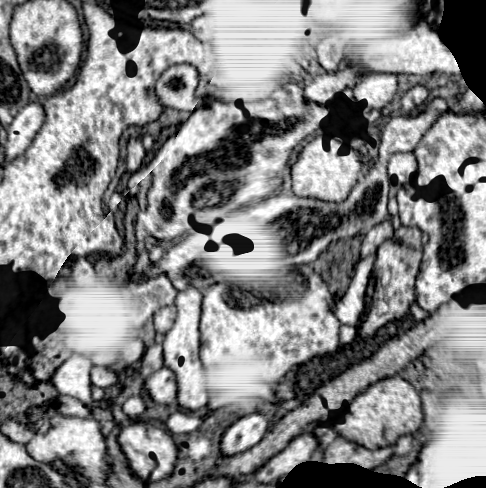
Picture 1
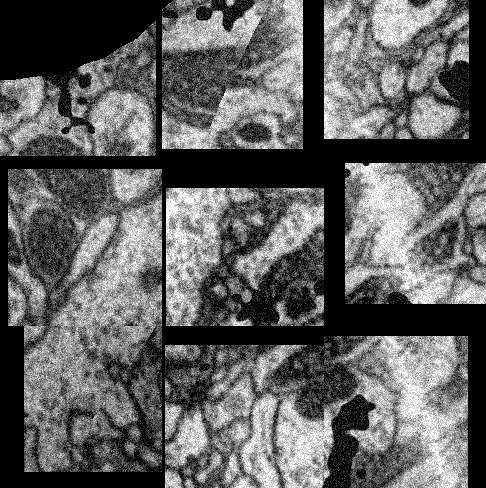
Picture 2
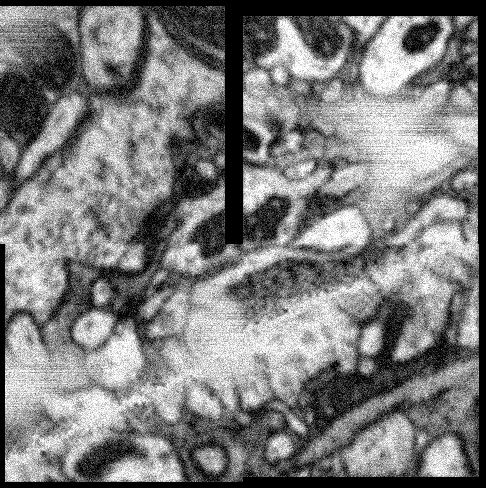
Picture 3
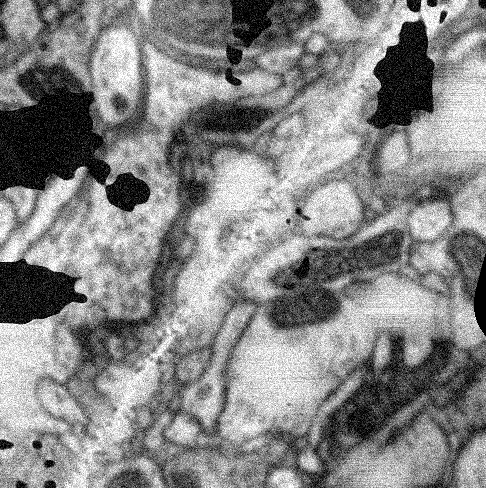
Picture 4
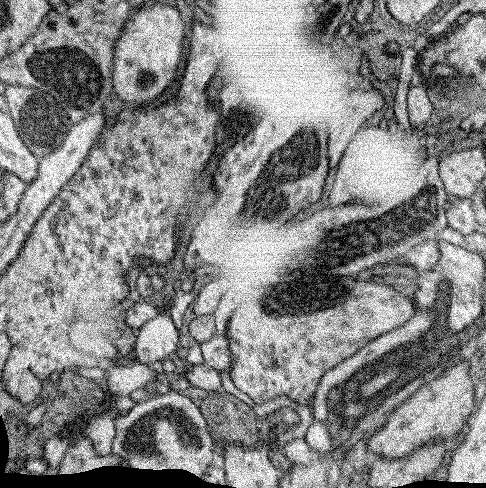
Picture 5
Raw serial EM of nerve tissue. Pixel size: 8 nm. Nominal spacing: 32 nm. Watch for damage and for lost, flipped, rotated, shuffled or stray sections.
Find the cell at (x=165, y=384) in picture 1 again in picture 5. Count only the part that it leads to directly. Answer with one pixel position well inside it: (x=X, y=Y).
(x=206, y=378)

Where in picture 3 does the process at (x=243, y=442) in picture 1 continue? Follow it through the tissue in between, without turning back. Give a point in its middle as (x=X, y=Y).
(x=281, y=447)

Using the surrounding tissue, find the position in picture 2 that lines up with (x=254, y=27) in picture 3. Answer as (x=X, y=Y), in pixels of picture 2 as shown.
(x=273, y=26)

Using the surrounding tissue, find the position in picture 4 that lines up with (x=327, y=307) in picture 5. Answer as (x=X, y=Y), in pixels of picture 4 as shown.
(x=326, y=319)

